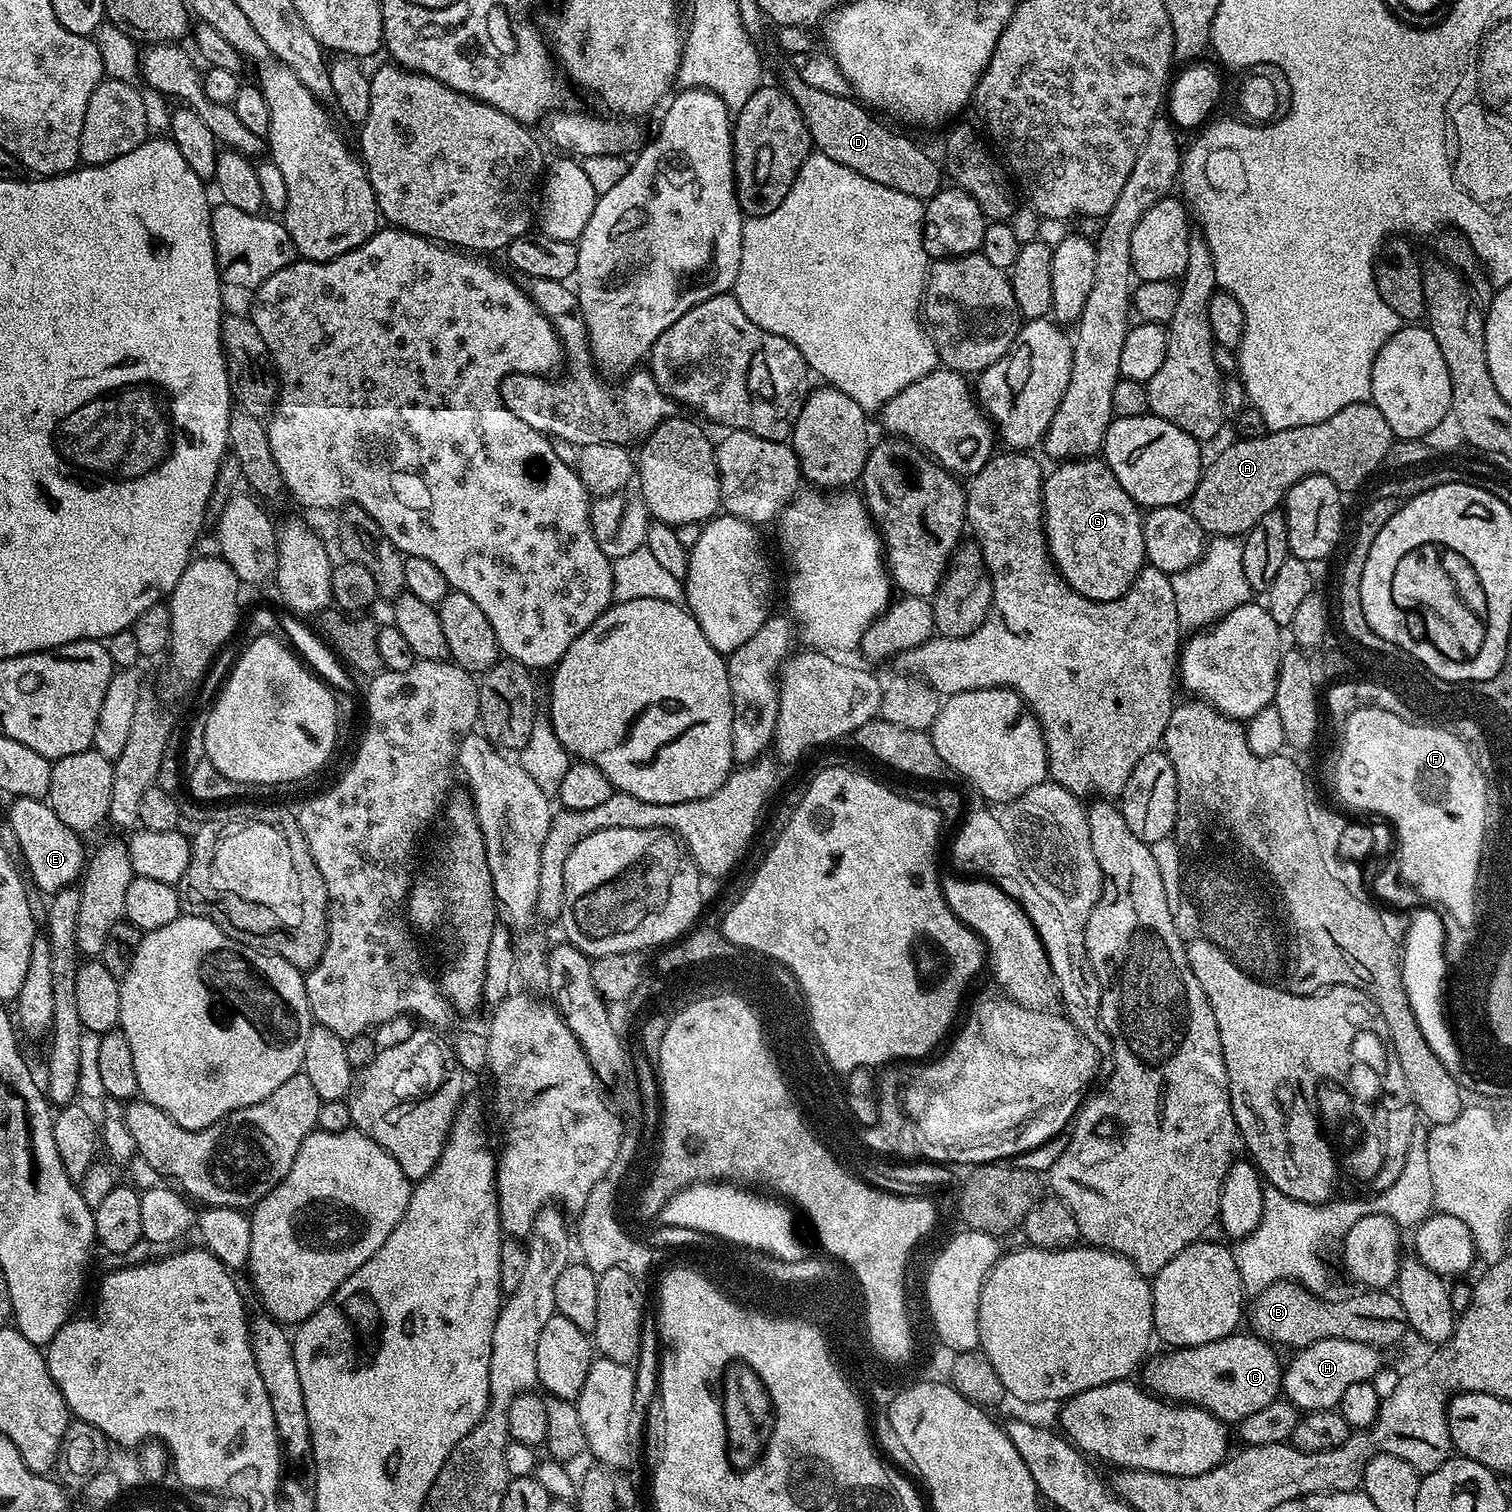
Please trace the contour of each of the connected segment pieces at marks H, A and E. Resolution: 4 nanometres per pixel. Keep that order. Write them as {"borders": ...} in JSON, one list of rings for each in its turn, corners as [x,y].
{"borders":[[[[1326,1338],[1299,1349],[1292,1361],[1287,1361],[1282,1372],[1282,1396],[1301,1413],[1326,1412],[1339,1405],[1342,1394],[1354,1386],[1354,1382],[1371,1381],[1380,1368],[1381,1349],[1350,1342],[1342,1338]]],[[[1351,404],[1326,422],[1294,426],[1277,432],[1268,430],[1258,438],[1236,438],[1200,474],[1200,485],[1186,507],[1206,534],[1243,537],[1258,518],[1277,511],[1284,496],[1302,478],[1325,476],[1342,490],[1356,488],[1384,459],[1394,445],[1386,418],[1375,404]]],[[[15,797],[8,808],[7,827],[14,830],[15,845],[20,848],[19,859],[28,866],[27,875],[32,875],[31,883],[41,888],[45,894],[61,892],[63,888],[75,885],[81,879],[86,867],[86,851],[81,833],[70,830],[58,814],[44,800]]]]}

